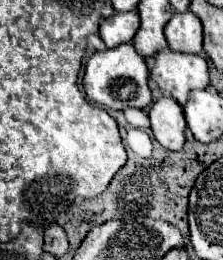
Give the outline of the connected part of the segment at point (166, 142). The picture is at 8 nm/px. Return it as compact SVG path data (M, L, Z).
M162 97L150 107L150 123L158 143L170 151L180 151L186 137L182 107L172 97Z

